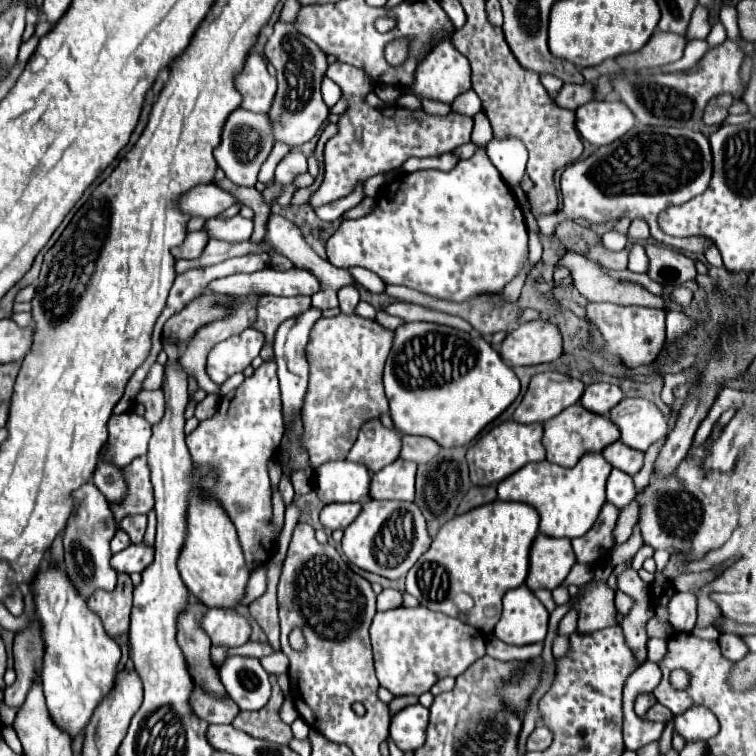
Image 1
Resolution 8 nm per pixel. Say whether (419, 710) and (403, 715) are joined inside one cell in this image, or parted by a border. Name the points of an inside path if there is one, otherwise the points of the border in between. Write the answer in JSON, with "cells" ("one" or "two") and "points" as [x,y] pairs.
{"cells":"one","points":[[411,714]]}

